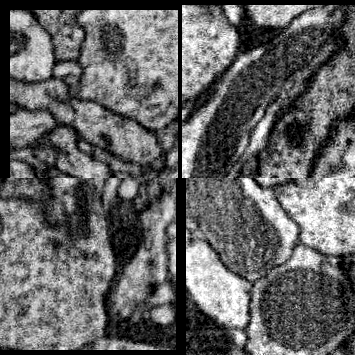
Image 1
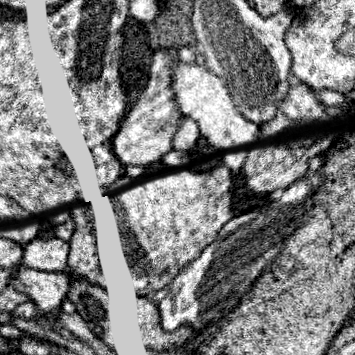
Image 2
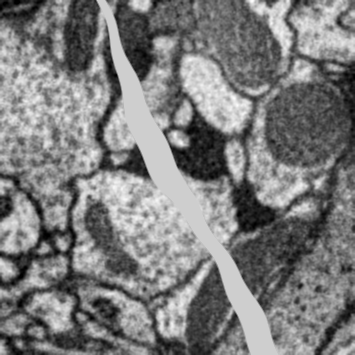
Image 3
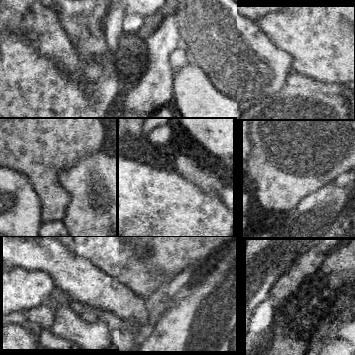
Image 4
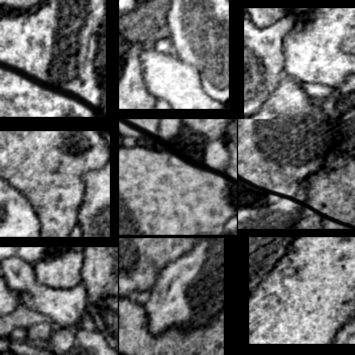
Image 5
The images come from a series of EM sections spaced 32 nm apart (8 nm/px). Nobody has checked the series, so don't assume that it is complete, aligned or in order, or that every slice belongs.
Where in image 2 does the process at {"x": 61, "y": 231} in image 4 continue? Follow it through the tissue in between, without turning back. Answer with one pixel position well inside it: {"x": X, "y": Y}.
{"x": 64, "y": 233}

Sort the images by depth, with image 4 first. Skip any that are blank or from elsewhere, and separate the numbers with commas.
4, 1, 3, 2, 5

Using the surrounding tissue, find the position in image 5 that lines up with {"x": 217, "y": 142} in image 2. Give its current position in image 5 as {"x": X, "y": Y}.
{"x": 194, "y": 130}

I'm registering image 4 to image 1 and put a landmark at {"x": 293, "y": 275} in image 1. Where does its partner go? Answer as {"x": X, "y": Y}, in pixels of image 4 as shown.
{"x": 284, "y": 104}

